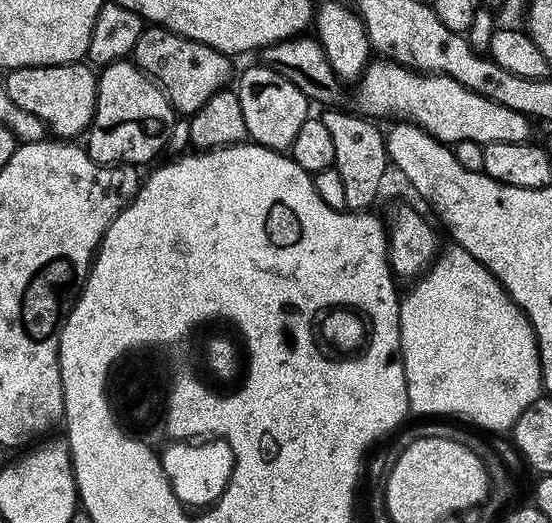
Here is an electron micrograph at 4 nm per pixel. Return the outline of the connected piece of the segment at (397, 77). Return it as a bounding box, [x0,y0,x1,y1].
[353,58,531,146]

